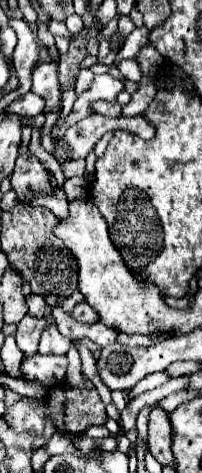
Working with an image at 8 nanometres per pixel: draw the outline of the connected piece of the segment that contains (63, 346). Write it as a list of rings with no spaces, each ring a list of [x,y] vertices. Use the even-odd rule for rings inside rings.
[[[51,323],[43,329],[41,343],[39,343],[39,353],[41,355],[65,355],[71,347],[71,341],[59,333],[57,325]]]

